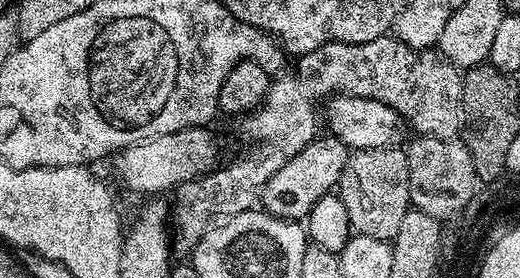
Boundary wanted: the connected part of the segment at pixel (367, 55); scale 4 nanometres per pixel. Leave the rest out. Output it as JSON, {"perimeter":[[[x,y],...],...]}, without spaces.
{"perimeter":[[[383,36],[364,44],[329,42],[301,55],[297,62],[298,67],[291,74],[279,73],[271,81],[264,100],[241,119],[243,136],[254,143],[227,166],[219,165],[209,174],[201,174],[177,187],[173,195],[174,214],[172,210],[175,255],[189,255],[216,220],[255,209],[262,187],[268,184],[270,177],[314,141],[320,130],[320,103],[336,94],[354,94],[388,104],[415,135],[459,137],[463,71],[437,49],[417,50],[396,37]]]}

